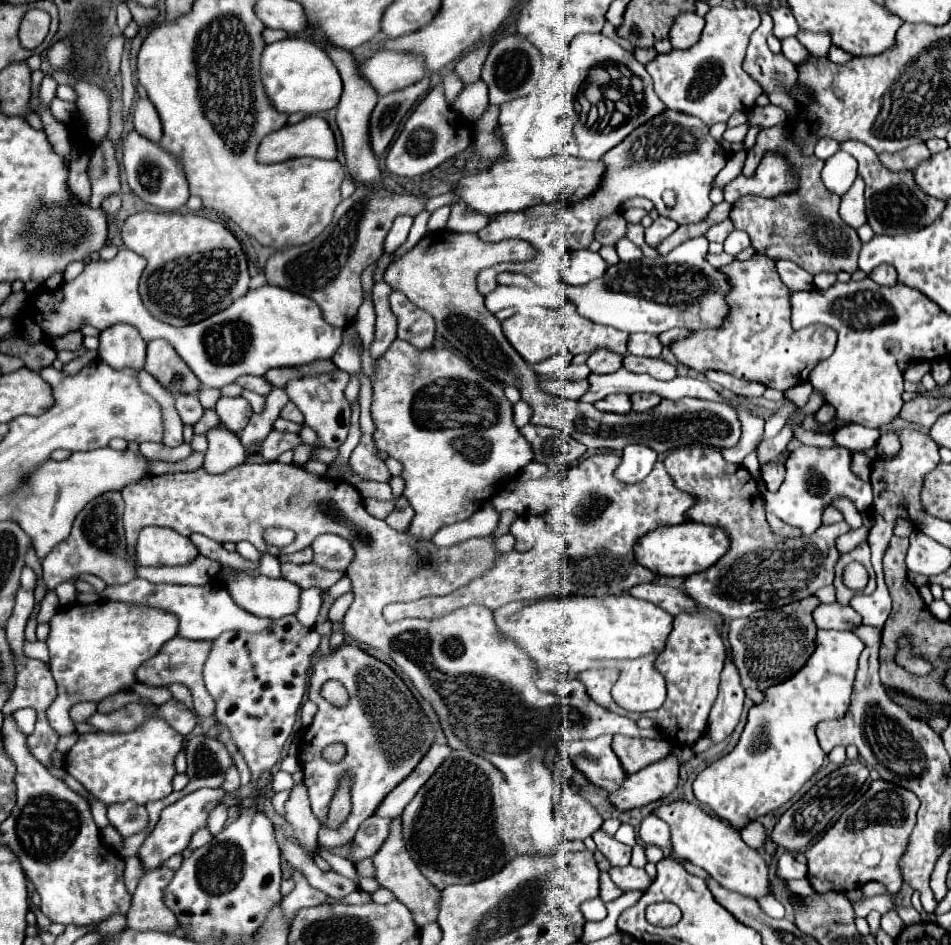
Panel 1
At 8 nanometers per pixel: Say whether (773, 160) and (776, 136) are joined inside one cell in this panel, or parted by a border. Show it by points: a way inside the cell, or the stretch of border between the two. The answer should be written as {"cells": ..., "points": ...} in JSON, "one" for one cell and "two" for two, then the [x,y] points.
{"cells":"two","points":[[796,177],[792,170],[792,165],[788,162],[788,156],[778,152],[776,149],[766,152],[756,175],[751,177]]}

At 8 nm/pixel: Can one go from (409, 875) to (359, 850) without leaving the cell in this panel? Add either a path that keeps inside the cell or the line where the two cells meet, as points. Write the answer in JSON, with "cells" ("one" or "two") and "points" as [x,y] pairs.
{"cells":"two","points":[[371,859],[376,855],[376,852],[378,852],[378,850],[384,845],[384,842],[386,842],[386,840],[388,839],[393,819]]}

